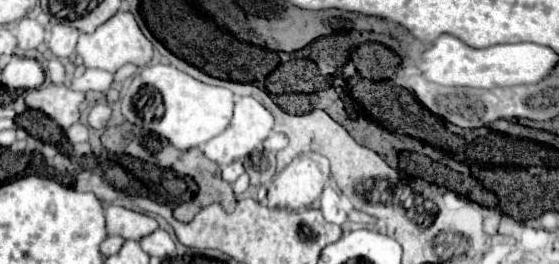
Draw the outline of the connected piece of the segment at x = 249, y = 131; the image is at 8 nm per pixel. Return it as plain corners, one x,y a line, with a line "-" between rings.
252,96
240,98
240,100
236,102
234,118
232,118
230,126
228,126
220,136
212,138
212,140
204,146
204,154
206,154
206,158
210,158
212,162
220,164
222,178
229,182
231,186
232,184
235,184
235,182
238,182
240,178
242,178
242,180
246,178
246,182
248,182
249,187
250,164
243,164
242,161
234,162
234,160
238,160
238,158
242,158
242,156
252,154
252,152
254,152
254,150
256,150
256,148
258,148
258,146
268,138
268,134
270,134
272,126
274,126
274,116
272,116
272,114
270,114
270,112
268,112
260,102
258,102
258,100
254,100

